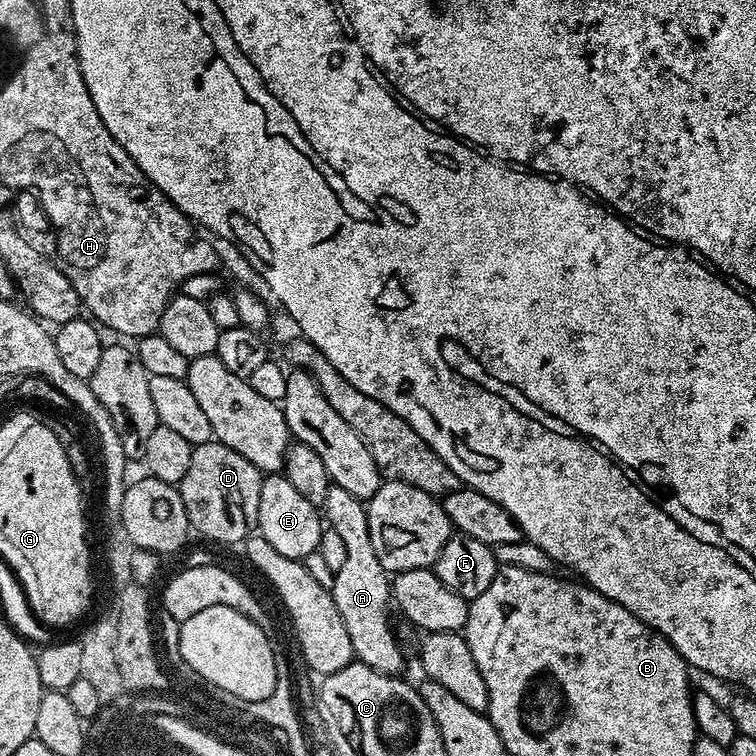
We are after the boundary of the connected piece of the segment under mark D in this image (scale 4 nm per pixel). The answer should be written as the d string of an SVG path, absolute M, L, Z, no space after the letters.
M213 438L207 444L195 445L186 478L182 478L178 485L189 525L195 531L197 528L208 540L243 545L256 528L261 479L259 468L242 458L238 450L230 450L230 446L221 444L219 440Z

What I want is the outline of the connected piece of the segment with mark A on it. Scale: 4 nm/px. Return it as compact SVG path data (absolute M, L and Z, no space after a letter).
M333 484L326 494L326 502L322 505L322 516L327 527L336 531L346 545L346 563L336 571L330 591L334 606L338 606L338 614L342 614L342 622L346 622L352 655L359 663L382 674L400 676L404 668L404 652L392 633L391 622L388 621L390 573L382 566L382 562L378 562L378 554L374 554L365 501L354 498L354 494L349 494L342 490L342 486Z

